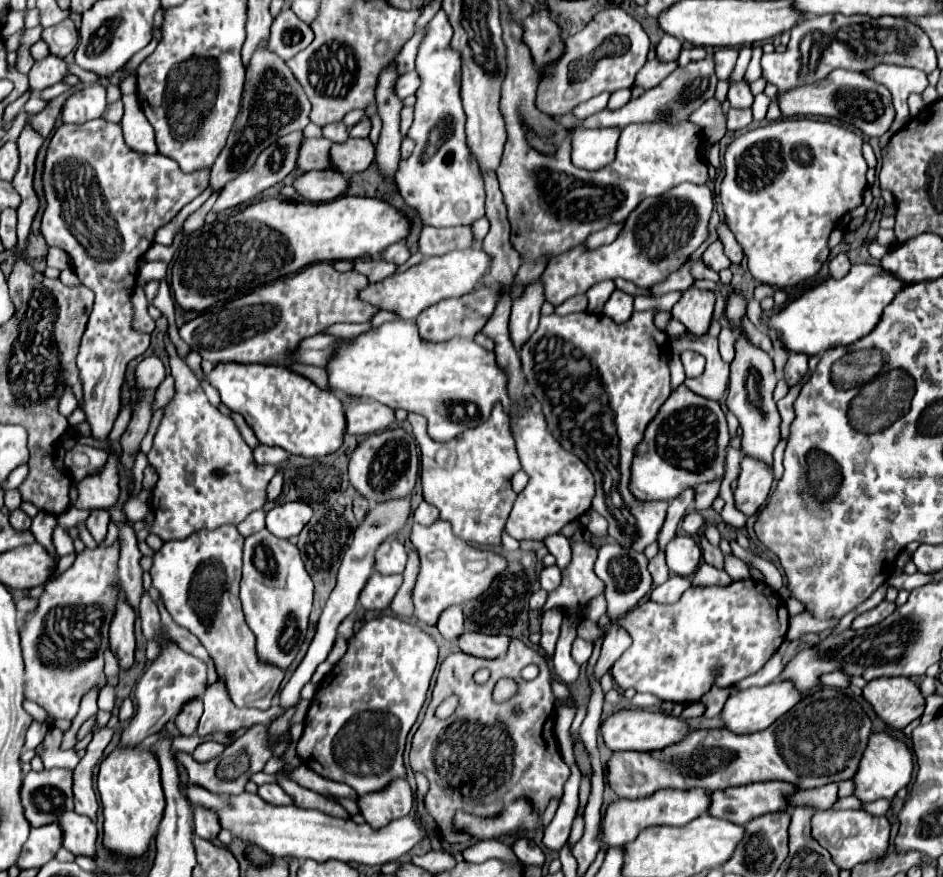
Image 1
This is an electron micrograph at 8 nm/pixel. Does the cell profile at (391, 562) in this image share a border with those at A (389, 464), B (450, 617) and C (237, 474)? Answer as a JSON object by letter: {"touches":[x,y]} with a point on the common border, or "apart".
{"A":"apart","B":"apart","C":"apart"}

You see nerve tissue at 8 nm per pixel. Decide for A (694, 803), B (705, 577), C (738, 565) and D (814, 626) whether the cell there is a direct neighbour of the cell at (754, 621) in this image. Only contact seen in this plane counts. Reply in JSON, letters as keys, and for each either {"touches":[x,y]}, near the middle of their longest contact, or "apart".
{"A":"apart","B":{"touches":[712,585]},"C":{"touches":[742,579]},"D":{"touches":[787,627]}}

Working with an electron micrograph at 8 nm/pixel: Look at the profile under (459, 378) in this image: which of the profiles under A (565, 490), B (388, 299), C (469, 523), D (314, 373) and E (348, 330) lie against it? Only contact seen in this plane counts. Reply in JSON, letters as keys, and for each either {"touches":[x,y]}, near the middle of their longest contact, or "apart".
{"A":{"touches":[515,412]},"B":{"touches":[404,319]},"C":{"touches":[462,431]},"D":{"touches":[327,378]},"E":{"touches":[357,334]}}

